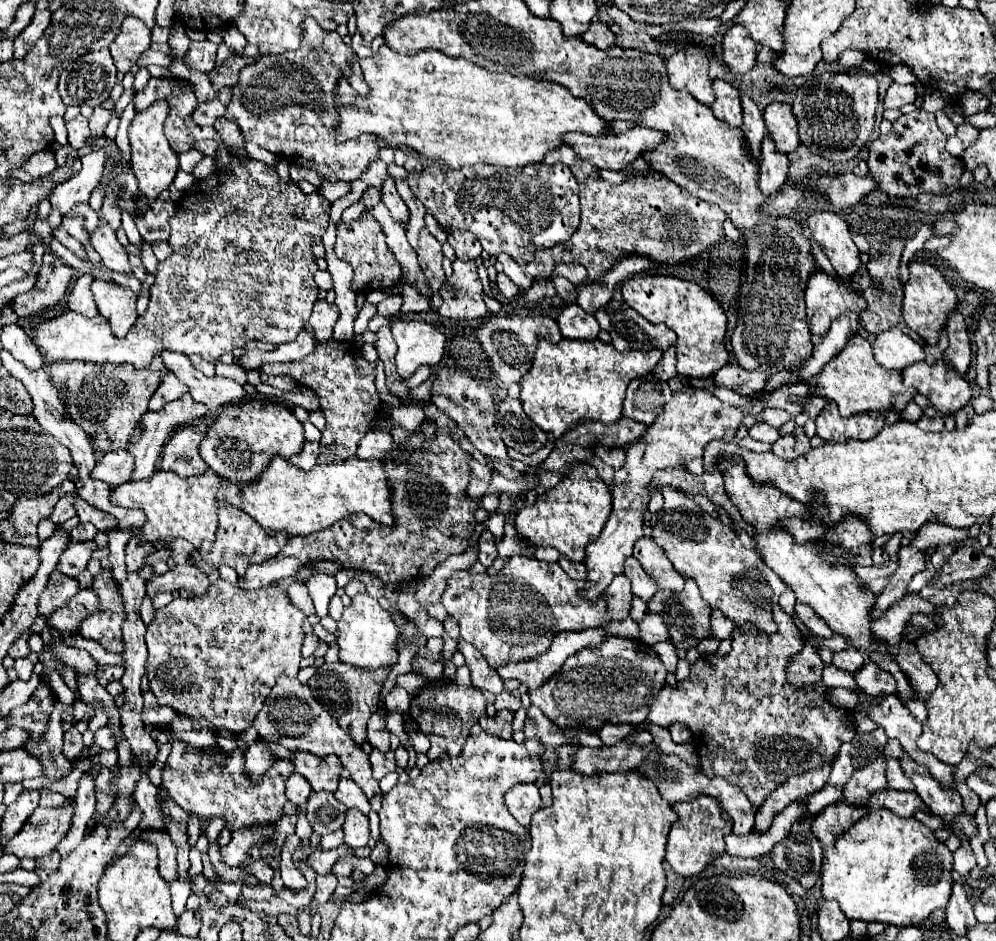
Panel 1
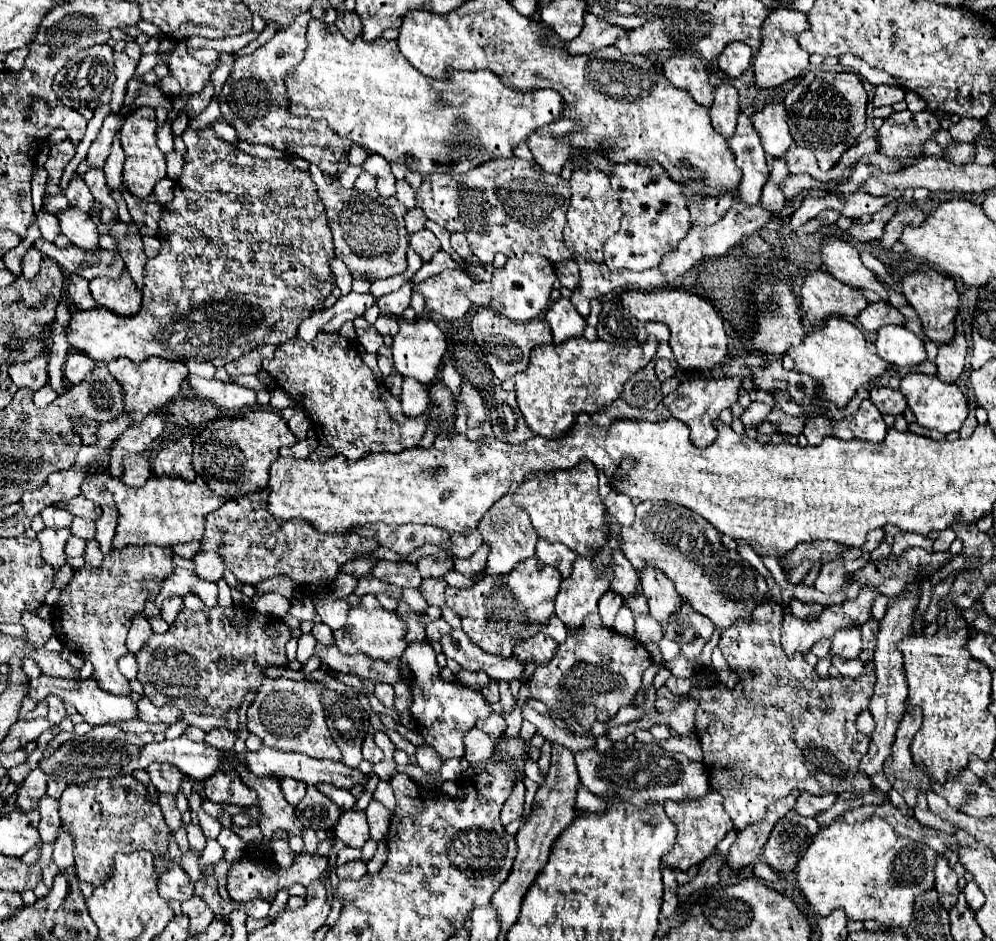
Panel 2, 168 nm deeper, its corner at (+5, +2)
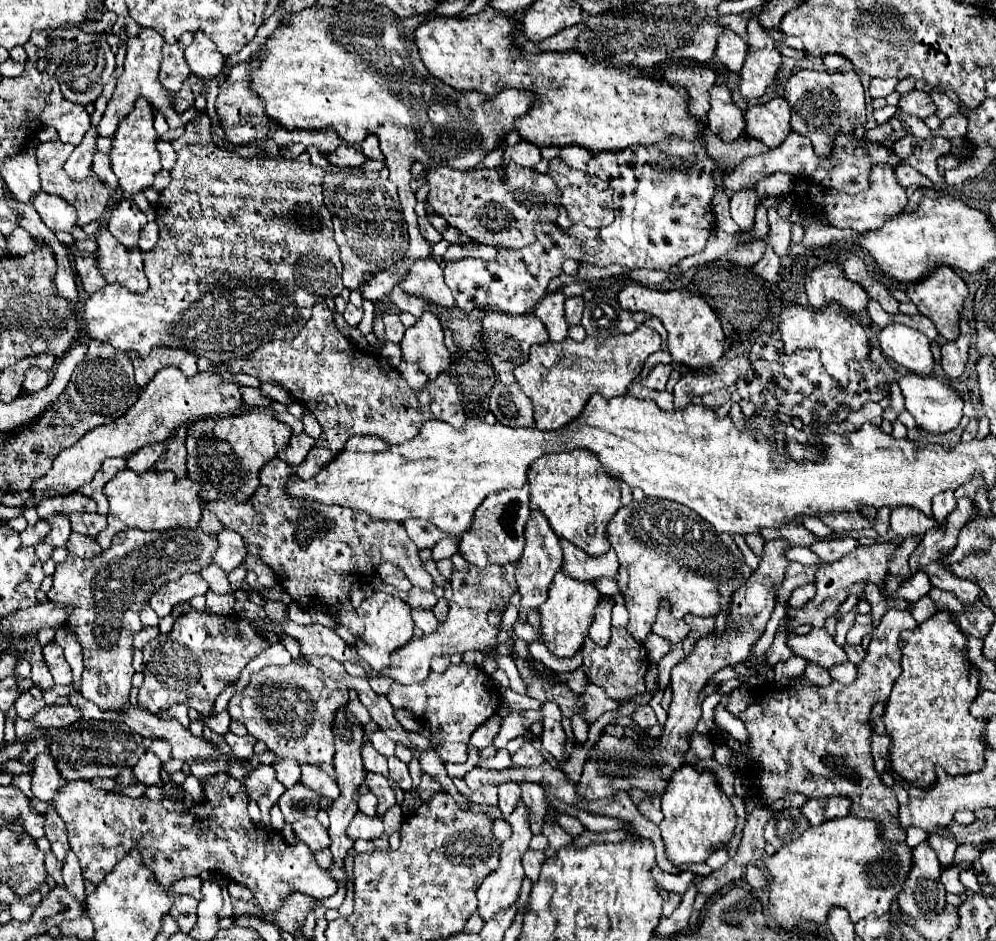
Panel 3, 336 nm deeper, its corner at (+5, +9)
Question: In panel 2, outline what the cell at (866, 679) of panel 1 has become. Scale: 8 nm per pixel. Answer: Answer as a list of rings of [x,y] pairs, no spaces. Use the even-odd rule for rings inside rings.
[[[835,656],[831,660],[831,664],[841,672],[841,676],[849,676],[849,678],[857,678],[857,676],[861,676],[865,672],[865,666],[863,666],[863,662],[859,658],[855,658],[855,660],[843,660],[843,658]]]

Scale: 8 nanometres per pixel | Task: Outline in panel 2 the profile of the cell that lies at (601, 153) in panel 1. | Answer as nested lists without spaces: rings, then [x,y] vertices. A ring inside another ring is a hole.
[[[531,134],[527,146],[535,158],[535,162],[547,174],[559,174],[563,164],[569,160],[569,152],[577,152],[573,146],[565,144],[561,136],[539,136]]]

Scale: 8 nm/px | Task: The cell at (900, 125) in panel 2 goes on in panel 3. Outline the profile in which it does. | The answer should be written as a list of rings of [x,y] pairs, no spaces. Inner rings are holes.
[[[915,89],[899,99],[899,111],[905,111],[909,115],[915,115],[919,119],[927,119],[929,115],[935,115],[935,103],[929,97],[927,91]]]

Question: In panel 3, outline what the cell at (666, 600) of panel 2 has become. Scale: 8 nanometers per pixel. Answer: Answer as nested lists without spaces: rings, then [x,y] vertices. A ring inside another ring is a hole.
[[[661,603],[657,621],[653,625],[653,633],[669,639],[671,643],[679,643],[689,633],[689,625],[683,619],[675,619],[671,613],[671,607],[667,603]]]

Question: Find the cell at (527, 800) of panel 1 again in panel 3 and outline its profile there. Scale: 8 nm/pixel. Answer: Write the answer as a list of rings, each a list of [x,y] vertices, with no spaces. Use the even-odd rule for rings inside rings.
[[[507,781],[503,785],[499,785],[499,809],[503,813],[503,817],[511,815],[513,809],[519,805],[521,801],[521,787],[513,781]]]

